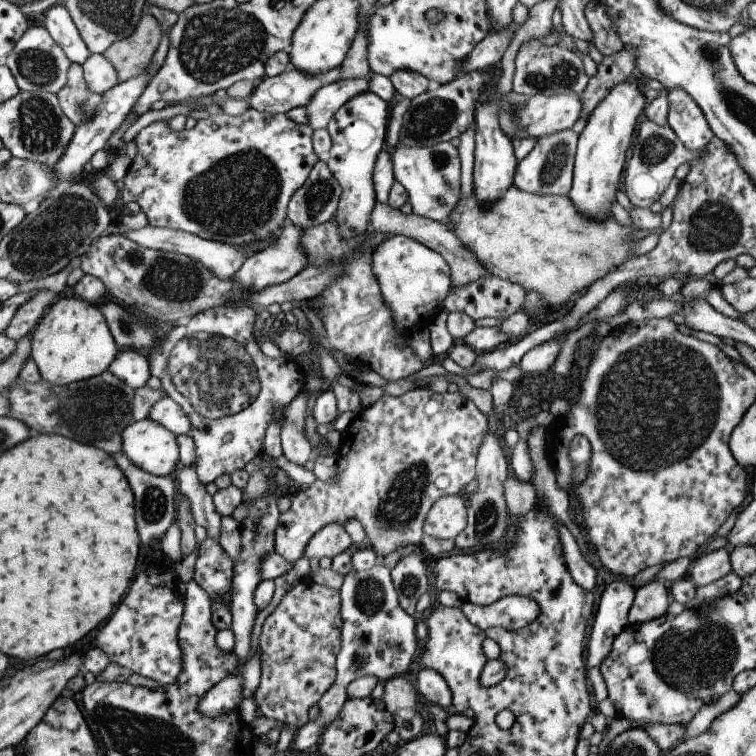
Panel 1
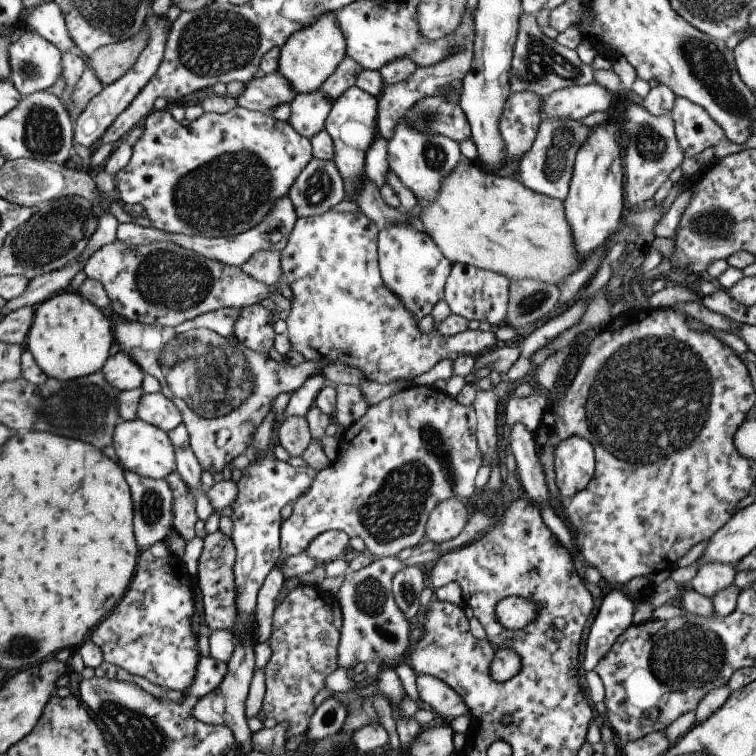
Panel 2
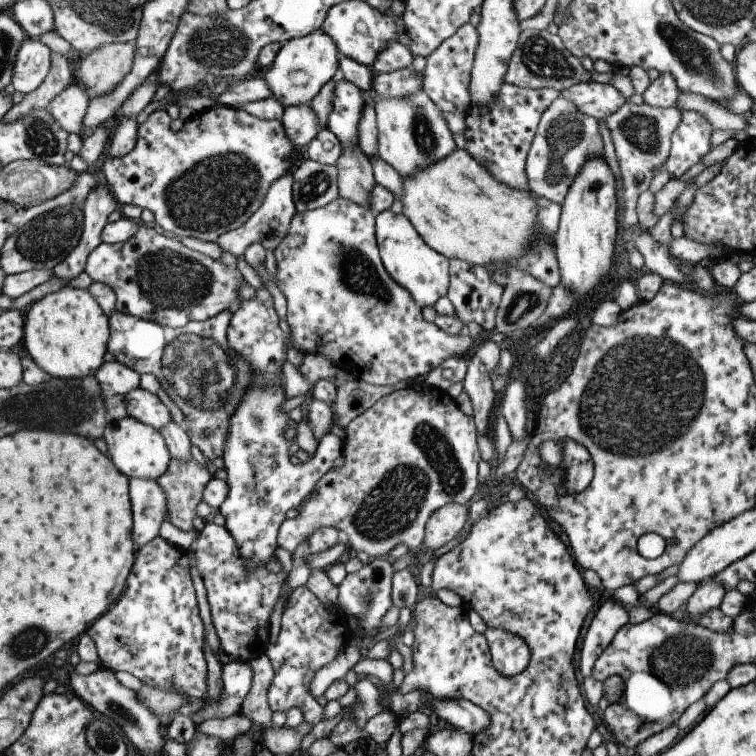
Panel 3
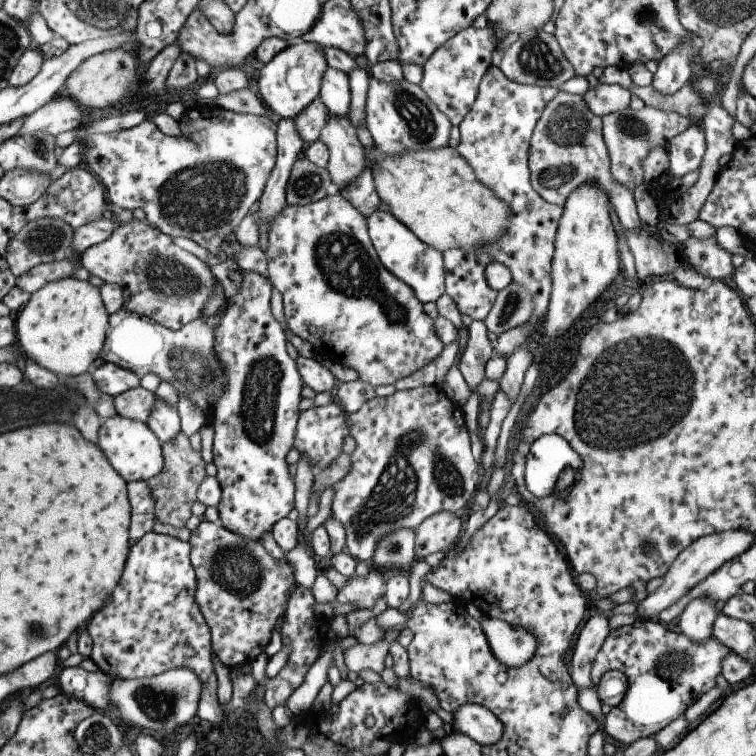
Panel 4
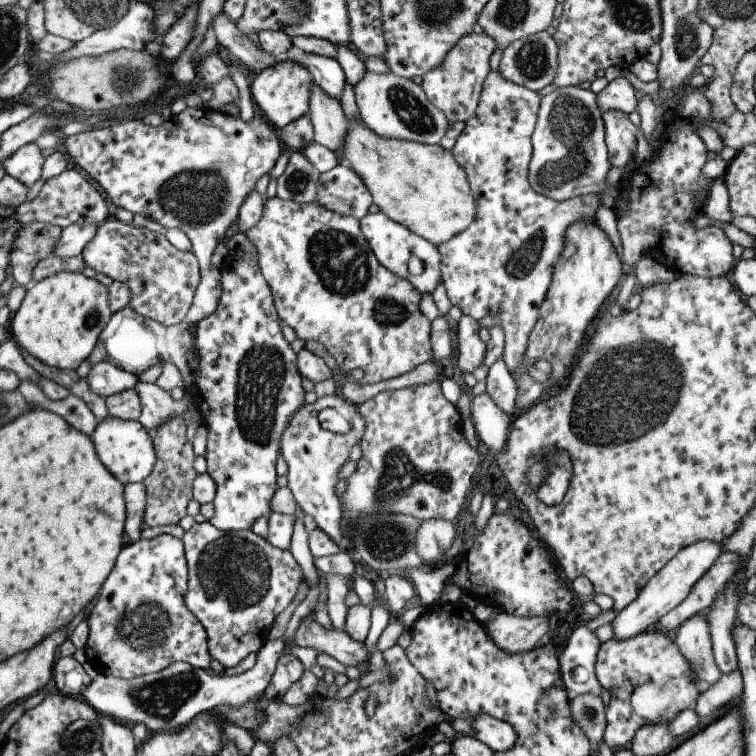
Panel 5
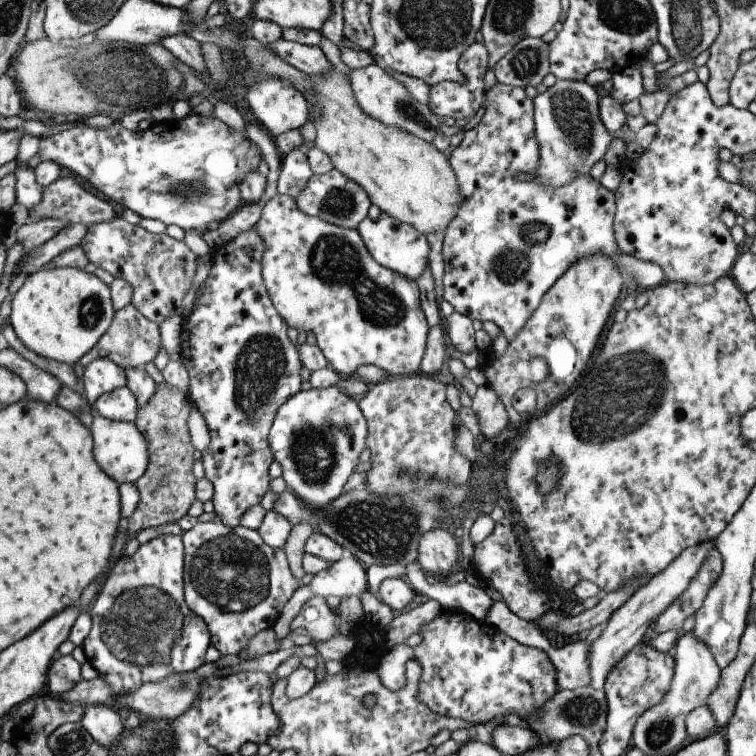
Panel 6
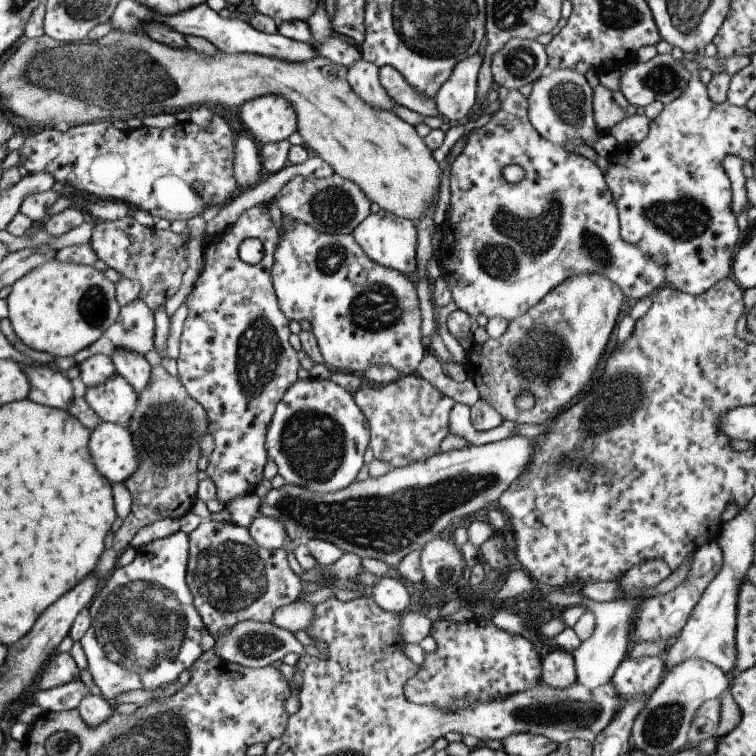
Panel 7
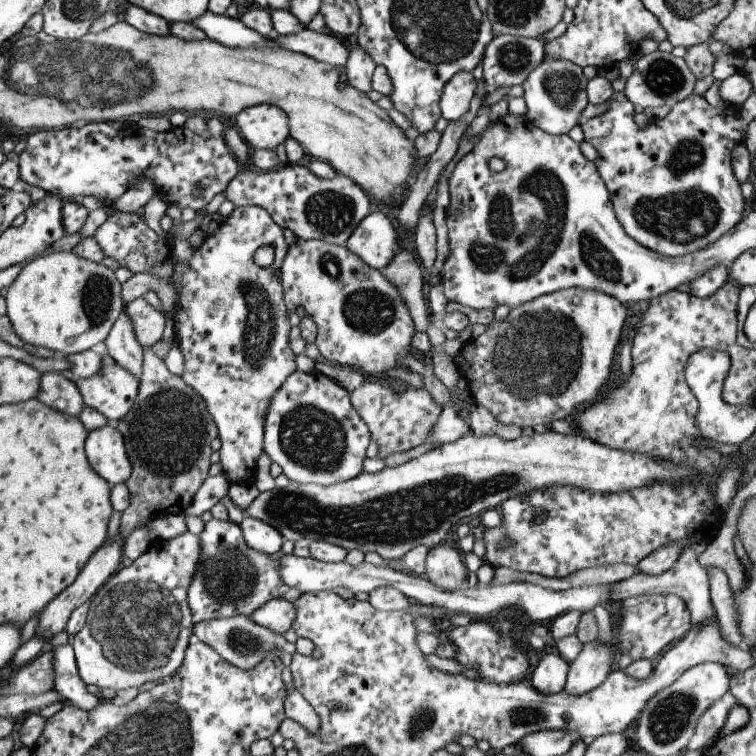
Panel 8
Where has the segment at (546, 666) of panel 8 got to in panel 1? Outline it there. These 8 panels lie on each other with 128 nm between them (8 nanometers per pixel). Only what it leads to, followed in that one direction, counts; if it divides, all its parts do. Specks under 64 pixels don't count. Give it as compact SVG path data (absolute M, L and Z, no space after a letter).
M623 579L611 582L603 591L596 608L592 633L588 640L587 668L604 660L612 650L616 636L628 624L628 613L634 600L635 588Z

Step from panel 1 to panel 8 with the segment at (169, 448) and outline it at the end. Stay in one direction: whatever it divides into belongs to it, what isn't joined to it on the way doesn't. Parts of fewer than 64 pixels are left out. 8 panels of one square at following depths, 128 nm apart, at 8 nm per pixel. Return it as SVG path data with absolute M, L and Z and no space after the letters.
M115 424L92 430L85 441L85 454L91 468L111 486L126 483L131 476L124 438Z

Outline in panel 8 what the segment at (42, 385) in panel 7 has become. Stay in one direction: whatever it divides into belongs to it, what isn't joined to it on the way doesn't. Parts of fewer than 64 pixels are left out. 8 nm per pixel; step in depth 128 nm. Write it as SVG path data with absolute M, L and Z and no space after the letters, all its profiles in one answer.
M45 373L40 378L40 385L36 399L42 404L67 416L80 415L85 403L74 381L67 380L60 373Z

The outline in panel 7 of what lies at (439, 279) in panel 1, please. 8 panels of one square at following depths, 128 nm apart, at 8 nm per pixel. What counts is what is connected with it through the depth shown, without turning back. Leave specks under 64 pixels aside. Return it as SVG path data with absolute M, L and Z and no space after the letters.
M380 209L370 213L353 232L356 242L362 247L366 256L372 262L381 264L389 269L403 272L412 277L417 269L417 230L414 221L400 218Z

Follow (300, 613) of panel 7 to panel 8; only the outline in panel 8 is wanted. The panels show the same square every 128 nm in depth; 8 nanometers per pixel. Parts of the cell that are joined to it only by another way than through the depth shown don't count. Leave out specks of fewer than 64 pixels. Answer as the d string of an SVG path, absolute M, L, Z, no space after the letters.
M278 598L266 602L258 610L248 616L252 622L272 630L274 634L283 635L287 632L296 619L296 608L292 602Z

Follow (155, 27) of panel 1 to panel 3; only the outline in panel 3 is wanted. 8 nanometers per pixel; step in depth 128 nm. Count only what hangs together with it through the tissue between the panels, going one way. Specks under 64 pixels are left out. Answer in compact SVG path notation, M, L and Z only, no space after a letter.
M135 41L102 45L90 54L78 58L73 80L84 87L91 94L91 98L109 93L131 71L134 55Z

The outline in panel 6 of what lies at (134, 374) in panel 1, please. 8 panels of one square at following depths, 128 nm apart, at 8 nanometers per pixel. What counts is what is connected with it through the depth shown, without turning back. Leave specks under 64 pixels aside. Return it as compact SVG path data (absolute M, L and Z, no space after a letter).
M107 358L94 359L85 366L83 385L88 406L92 406L102 394L127 386L125 368Z

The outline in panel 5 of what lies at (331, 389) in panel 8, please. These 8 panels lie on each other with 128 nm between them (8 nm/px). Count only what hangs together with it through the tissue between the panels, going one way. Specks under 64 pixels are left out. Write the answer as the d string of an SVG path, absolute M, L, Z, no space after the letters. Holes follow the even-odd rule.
M337 395L323 396L314 404L304 404L293 416L289 426L283 430L280 441L280 456L288 464L288 487L295 501L305 514L310 514L321 528L338 546L344 548L348 542L343 533L341 523L343 516L340 509L340 499L335 491L340 467L349 460L348 454L355 444L359 444L364 434L365 422L357 411L357 406ZM324 408L346 408L348 414L347 428L350 432L344 434L331 432L320 427L318 413Z

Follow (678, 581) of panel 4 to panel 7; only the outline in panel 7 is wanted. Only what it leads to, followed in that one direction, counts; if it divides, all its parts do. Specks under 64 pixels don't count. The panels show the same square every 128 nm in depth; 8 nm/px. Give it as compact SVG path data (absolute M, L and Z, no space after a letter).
M628 597L627 599L604 602L604 604L596 604L596 601L592 602L592 600L588 602L588 608L594 611L596 626L593 635L581 642L580 646L571 652L575 660L576 684L594 690L611 682L618 665L631 650L631 628L635 621L635 613L646 599L648 598Z

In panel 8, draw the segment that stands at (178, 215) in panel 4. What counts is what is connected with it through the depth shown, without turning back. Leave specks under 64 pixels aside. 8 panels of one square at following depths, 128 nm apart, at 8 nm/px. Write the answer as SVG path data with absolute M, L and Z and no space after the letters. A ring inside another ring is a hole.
M212 118L208 120L208 130L210 132L209 138L203 138L201 135L196 134L195 132L186 131L184 127L180 128L171 128L169 131L164 133L156 133L152 130L148 130L146 128L141 128L137 124L133 126L122 126L112 123L90 123L86 124L86 126L82 128L62 128L62 129L42 129L36 130L35 133L30 135L26 142L26 150L20 154L18 158L19 164L19 176L20 179L29 185L36 186L42 188L46 193L56 196L60 200L72 201L72 200L80 200L85 196L94 196L97 199L104 200L106 205L111 205L114 201L120 199L128 190L129 186L132 185L132 182L136 180L136 178L140 178L142 175L148 175L150 180L154 180L154 184L156 184L156 189L159 192L164 194L168 194L169 204L179 204L181 209L191 208L194 211L201 210L204 206L207 206L218 194L226 191L226 188L229 186L230 180L238 174L239 162L235 158L235 155L229 150L225 140L224 140L224 130L226 126L223 125L223 122L220 118ZM195 189L201 189L201 194L199 196L195 196Z

